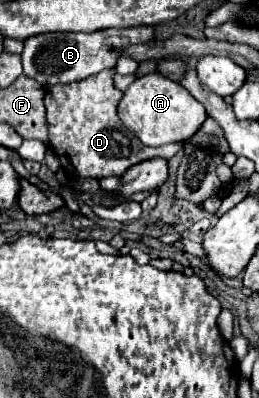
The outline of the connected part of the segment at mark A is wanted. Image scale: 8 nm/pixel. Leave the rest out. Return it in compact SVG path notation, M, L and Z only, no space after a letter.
M153 72L135 80L123 94L119 102L121 122L145 144L145 146L165 146L171 142L183 142L191 138L207 118L205 108L197 102L179 82Z

